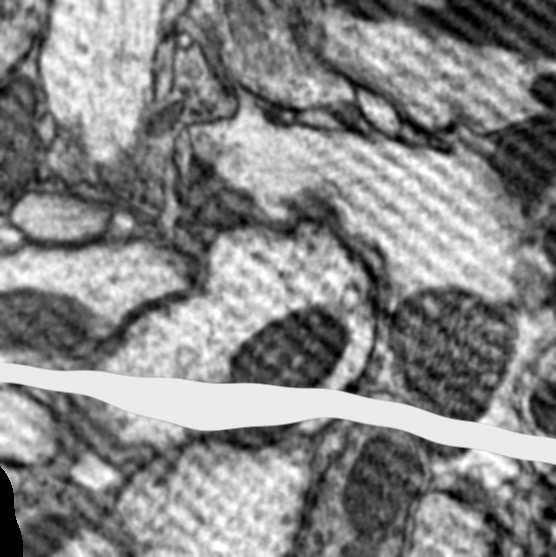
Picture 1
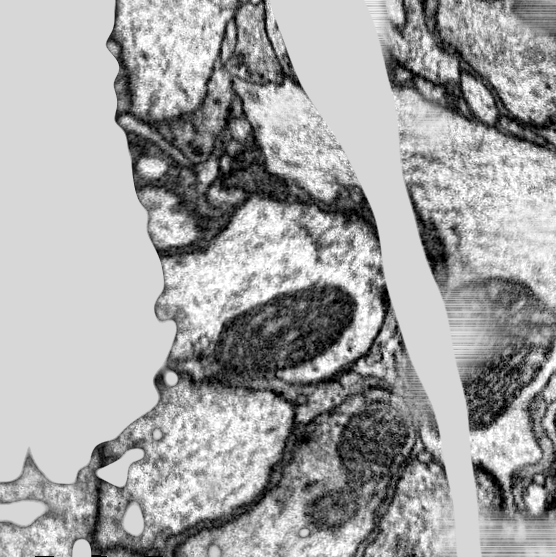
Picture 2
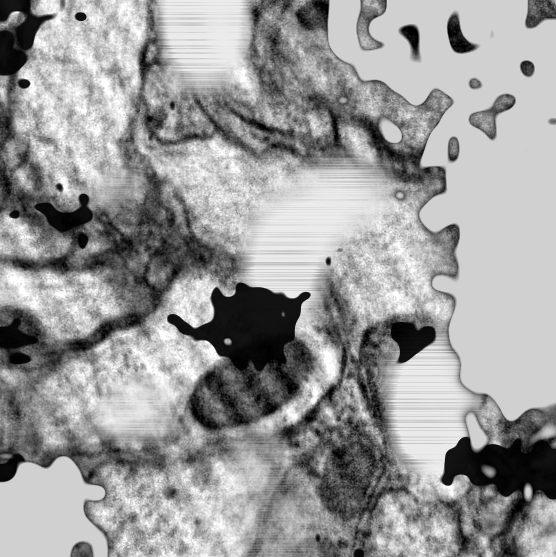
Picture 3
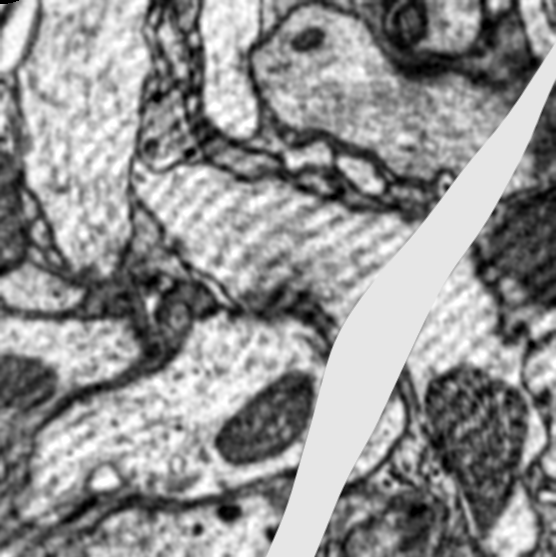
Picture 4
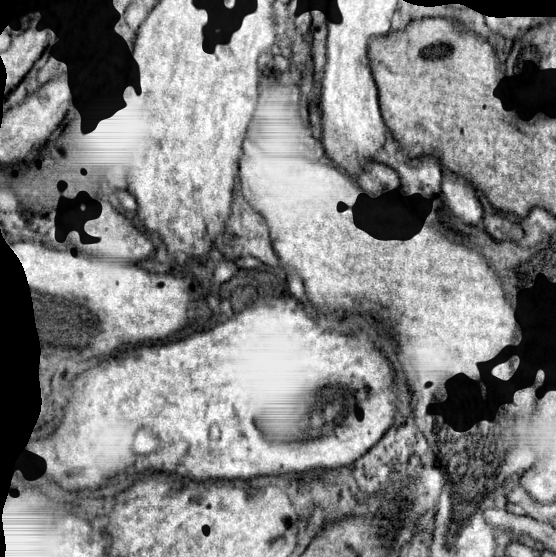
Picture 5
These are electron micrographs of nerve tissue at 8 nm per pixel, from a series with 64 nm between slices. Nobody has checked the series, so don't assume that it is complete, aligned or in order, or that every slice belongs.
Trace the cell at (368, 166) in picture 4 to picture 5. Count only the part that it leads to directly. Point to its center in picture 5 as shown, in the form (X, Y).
(461, 202)

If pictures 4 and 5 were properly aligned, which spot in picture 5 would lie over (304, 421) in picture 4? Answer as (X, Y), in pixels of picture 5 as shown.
(350, 423)

